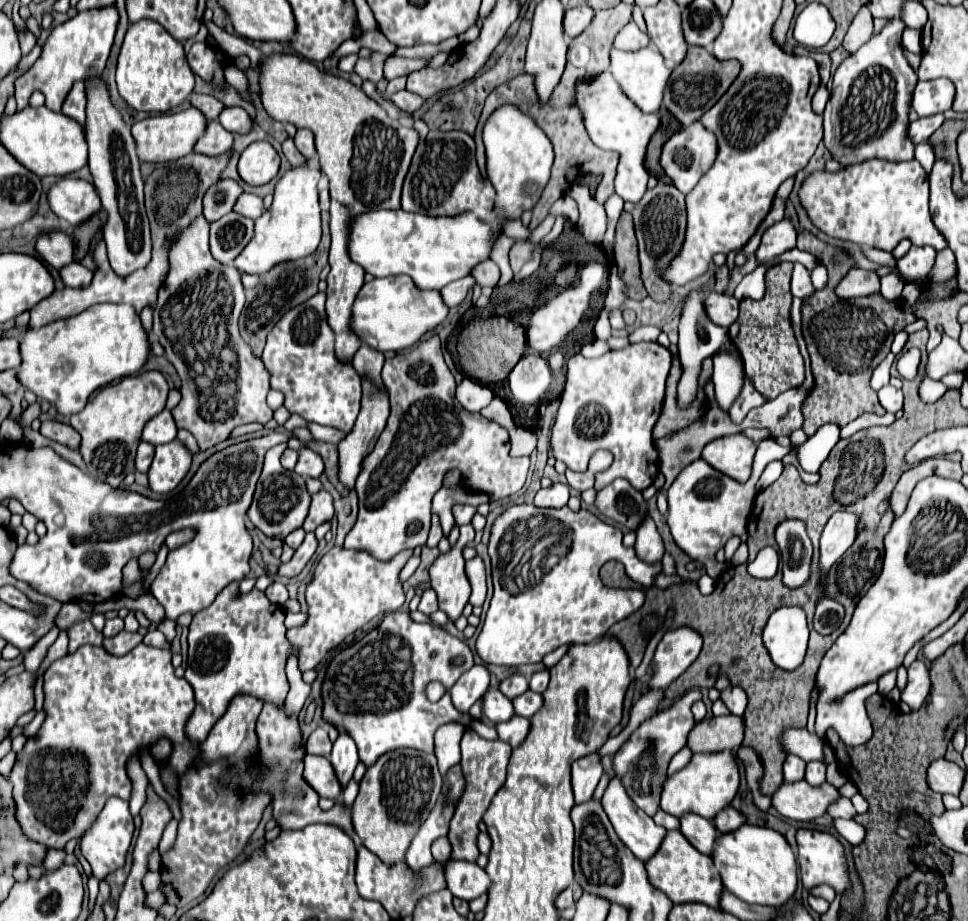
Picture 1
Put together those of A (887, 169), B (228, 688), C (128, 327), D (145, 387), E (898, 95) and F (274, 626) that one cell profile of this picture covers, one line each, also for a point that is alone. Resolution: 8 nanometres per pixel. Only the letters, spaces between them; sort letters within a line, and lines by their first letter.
A
B F
C
D
E

